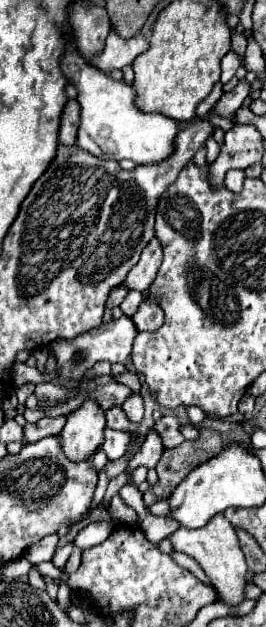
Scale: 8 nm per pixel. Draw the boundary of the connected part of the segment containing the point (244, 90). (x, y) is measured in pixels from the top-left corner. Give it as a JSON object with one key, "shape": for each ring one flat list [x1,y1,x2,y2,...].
{"shape":[[242,78,232,92,228,92,220,98,220,102,212,108,212,112,230,118,242,106,242,102,248,98,248,94,250,94,250,84,246,82,246,78]]}

